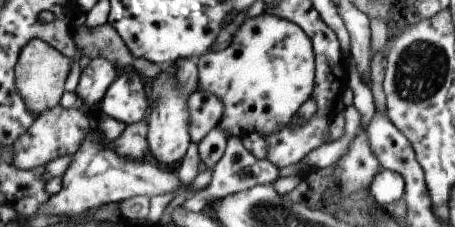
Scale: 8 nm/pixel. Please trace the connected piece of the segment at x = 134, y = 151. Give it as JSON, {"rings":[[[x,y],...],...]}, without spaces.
{"rings":[[[146,120],[135,122],[132,125],[126,125],[121,136],[115,140],[109,141],[106,145],[109,150],[113,150],[121,158],[129,160],[141,160],[147,152],[146,141]]]}

